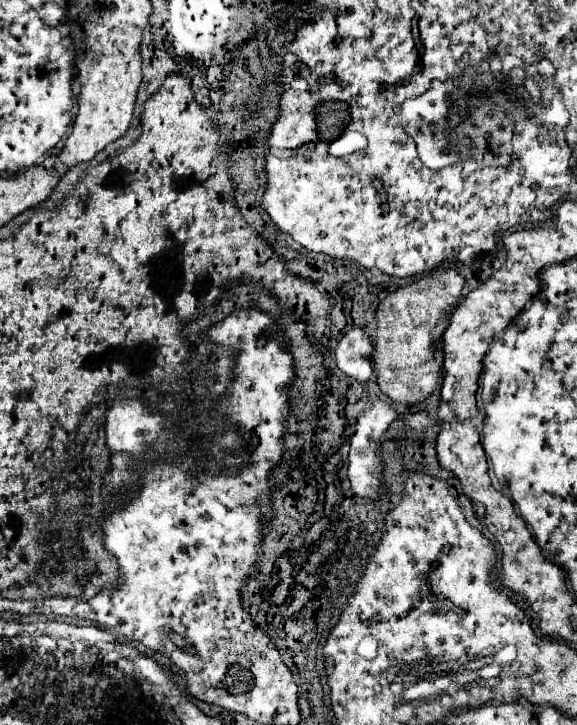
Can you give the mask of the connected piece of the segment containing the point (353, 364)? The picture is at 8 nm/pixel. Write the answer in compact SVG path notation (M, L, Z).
M350 329L338 343L336 349L336 365L348 377L366 383L372 377L372 341L364 333L364 329Z

